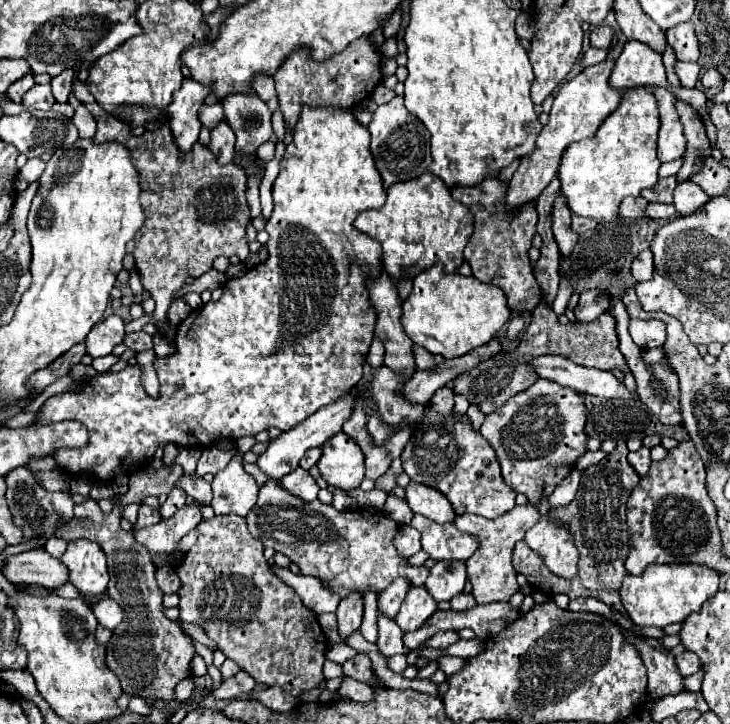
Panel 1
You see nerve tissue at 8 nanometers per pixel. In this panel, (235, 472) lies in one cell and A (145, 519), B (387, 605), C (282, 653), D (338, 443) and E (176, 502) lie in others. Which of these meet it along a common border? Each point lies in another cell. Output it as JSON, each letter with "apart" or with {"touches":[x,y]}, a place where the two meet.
{"A":"apart","B":"apart","C":{"touches":[231,513]},"D":"apart","E":"apart"}

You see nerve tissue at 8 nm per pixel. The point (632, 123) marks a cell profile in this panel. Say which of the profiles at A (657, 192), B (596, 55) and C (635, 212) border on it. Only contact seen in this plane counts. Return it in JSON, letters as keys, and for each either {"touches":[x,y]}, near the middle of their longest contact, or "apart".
{"A":{"touches":[648,188]},"B":"apart","C":{"touches":[624,200]}}

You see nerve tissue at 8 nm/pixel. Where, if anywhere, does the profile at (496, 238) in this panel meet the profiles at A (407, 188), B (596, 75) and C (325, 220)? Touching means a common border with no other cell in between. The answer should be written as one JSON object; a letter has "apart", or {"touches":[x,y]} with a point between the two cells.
{"A":{"touches":[472,216]},"B":{"touches":[505,203]},"C":"apart"}

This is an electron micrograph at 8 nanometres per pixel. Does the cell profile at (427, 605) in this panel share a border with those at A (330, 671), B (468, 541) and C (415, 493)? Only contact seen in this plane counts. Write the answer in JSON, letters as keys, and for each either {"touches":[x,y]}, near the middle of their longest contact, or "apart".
{"A":"apart","B":"apart","C":"apart"}

